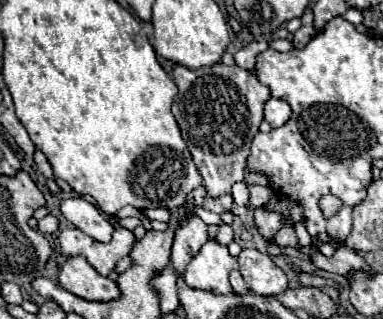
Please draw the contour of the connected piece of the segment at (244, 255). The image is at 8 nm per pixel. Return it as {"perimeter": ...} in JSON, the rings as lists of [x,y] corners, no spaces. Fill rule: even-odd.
{"perimeter":[[[242,249],[238,255],[240,273],[246,285],[258,295],[280,295],[288,289],[286,273],[258,249]]]}

